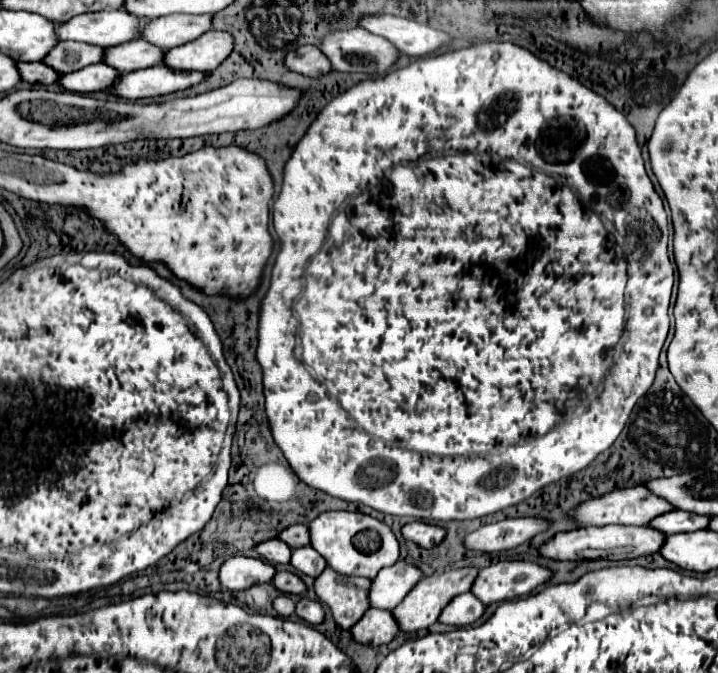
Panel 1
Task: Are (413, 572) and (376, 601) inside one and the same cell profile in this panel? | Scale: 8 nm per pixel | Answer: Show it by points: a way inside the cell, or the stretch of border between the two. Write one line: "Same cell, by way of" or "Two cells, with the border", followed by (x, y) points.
Same cell, by way of (398, 588)

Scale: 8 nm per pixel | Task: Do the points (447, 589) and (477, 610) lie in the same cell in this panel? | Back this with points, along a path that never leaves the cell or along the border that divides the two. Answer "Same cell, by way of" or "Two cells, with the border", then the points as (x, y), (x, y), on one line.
Two cells, with the border (438, 621), (441, 611), (447, 606), (447, 603), (451, 602), (451, 599), (454, 599), (457, 595), (462, 595), (463, 593), (470, 592)

